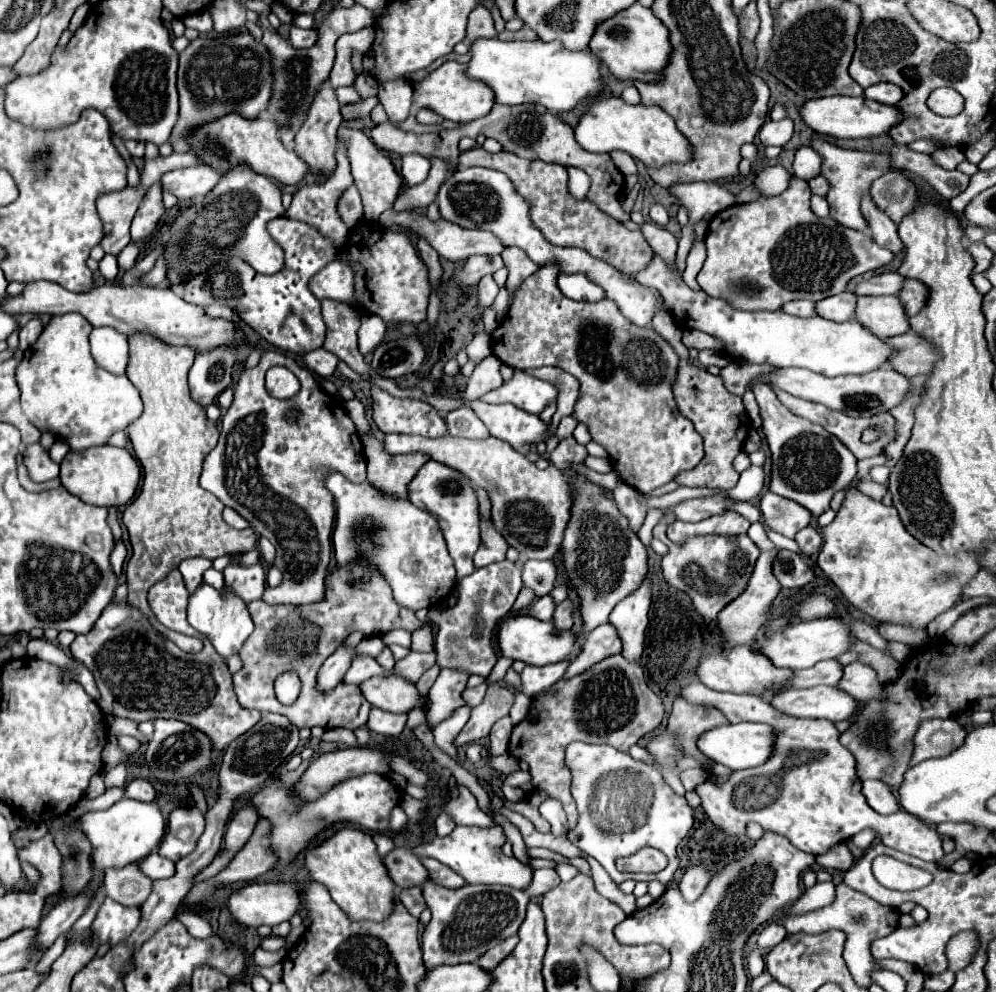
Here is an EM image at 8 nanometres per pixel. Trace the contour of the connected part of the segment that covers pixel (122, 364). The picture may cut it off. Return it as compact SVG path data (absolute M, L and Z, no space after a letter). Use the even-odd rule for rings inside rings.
M99 327L91 331L89 341L91 341L91 355L99 367L115 375L125 375L129 357L127 335L111 327Z

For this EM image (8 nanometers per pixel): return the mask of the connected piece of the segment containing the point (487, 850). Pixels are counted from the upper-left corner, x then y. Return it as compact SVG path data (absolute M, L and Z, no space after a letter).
M493 825L493 827L455 827L451 835L447 837L437 837L429 845L419 845L415 847L417 855L429 855L437 859L439 863L451 867L455 873L459 873L469 885L477 883L499 883L499 885L509 885L515 889L527 889L533 877L531 867L523 865L515 857L507 857L501 847L505 845L507 837L503 833L503 827Z

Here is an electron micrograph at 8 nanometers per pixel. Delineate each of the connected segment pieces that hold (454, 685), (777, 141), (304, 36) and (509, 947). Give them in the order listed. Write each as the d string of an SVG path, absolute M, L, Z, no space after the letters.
M441 669L427 697L427 723L431 727L447 719L457 707L465 705L465 701L461 699L461 691L465 689L467 679L469 679L469 673L463 673L459 669L457 671Z
M785 117L781 121L765 121L765 125L759 131L763 145L779 145L783 147L793 135L793 119Z
M291 27L289 43L291 43L295 49L311 47L311 45L315 45L315 41L317 41L317 33L315 33L313 29L299 29L299 27Z
M517 935L509 937L509 939L503 941L501 945L493 947L493 949L489 949L485 955L481 955L481 957L477 959L477 965L483 967L483 969L495 969L495 965L499 965L499 961L503 961L503 957L507 957L507 955L515 949L517 943L519 943L519 937L517 937Z

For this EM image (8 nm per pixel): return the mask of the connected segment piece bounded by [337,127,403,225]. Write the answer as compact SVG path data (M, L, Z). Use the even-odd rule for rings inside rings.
M339 127L337 141L347 145L347 157L349 157L354 185L359 189L361 199L363 199L365 221L371 221L373 225L377 225L379 215L385 209L391 209L395 199L397 199L397 195L401 193L403 179L397 175L393 163L383 155L383 151L365 133L361 133L357 129L351 129L351 127Z

